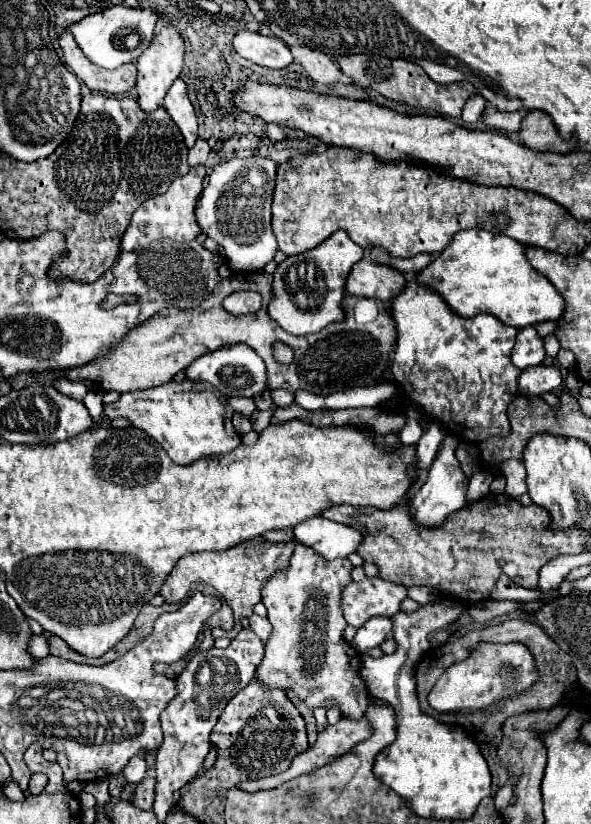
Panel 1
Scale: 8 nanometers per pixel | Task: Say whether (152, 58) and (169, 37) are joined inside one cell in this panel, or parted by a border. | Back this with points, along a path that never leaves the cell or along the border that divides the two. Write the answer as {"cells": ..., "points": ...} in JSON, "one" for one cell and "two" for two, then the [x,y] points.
{"cells":"one","points":[[155,55]]}

